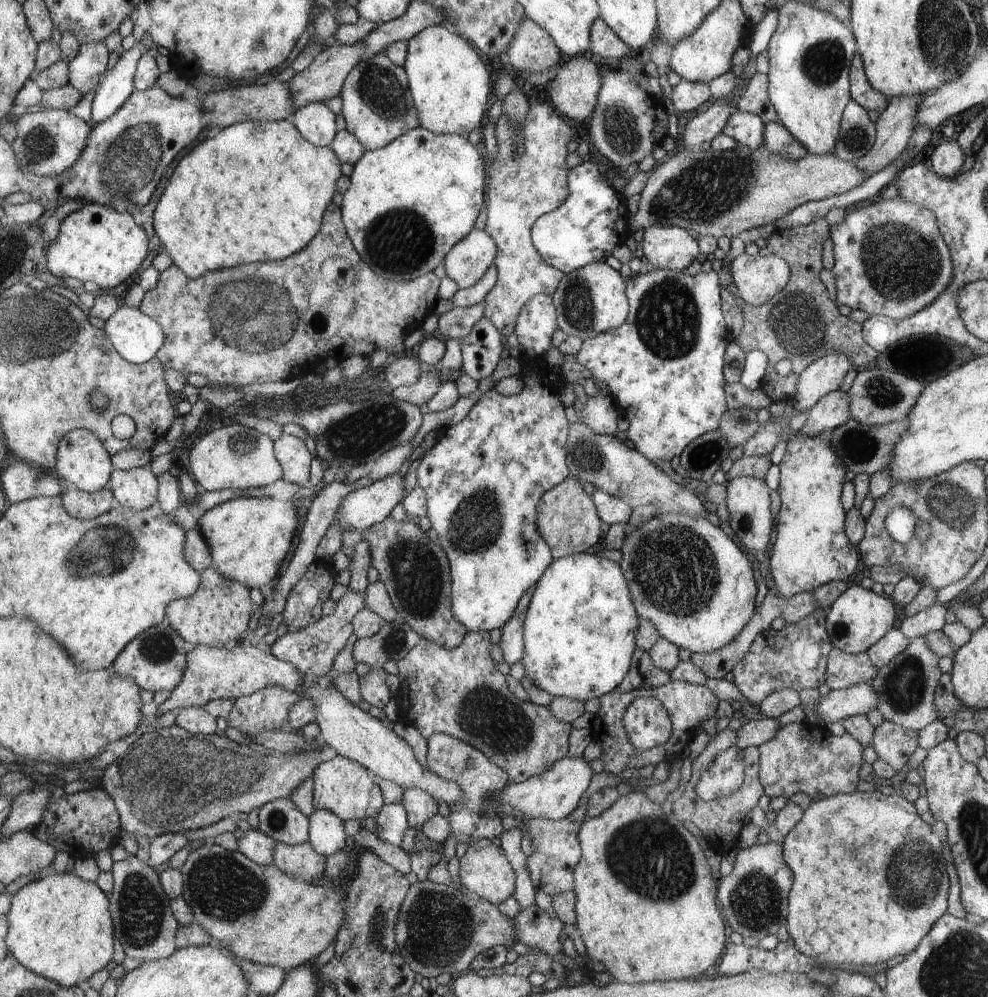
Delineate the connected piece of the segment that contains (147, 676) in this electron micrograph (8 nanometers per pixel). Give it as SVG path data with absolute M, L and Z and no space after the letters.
M164 619L160 624L149 628L148 631L142 632L136 639L128 644L117 656L116 662L112 664L111 669L126 678L132 678L139 685L142 690L150 690L150 692L158 692L158 690L170 690L180 684L180 678L184 678L186 666L186 656L193 651L195 646L186 644L184 638L177 631L173 629Z

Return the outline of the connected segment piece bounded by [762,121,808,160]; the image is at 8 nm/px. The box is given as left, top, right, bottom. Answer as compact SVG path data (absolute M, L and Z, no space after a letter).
M778 121L765 124L762 147L769 148L780 156L790 157L790 160L800 160L808 154L806 148L800 146L800 142Z

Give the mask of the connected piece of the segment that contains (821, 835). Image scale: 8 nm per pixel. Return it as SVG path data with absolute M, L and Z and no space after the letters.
M858 791L848 794L837 794L829 796L828 798L822 797L822 800L818 802L813 802L806 810L803 811L802 820L788 832L783 848L786 848L786 860L790 860L790 868L794 868L792 872L792 886L794 886L794 892L788 892L788 898L790 898L790 910L786 908L786 912L790 914L790 924L788 924L788 914L786 914L786 924L784 928L787 928L789 938L793 940L793 943L796 947L806 956L814 957L820 962L820 964L853 964L854 966L860 966L863 964L868 964L868 966L876 966L894 958L898 955L910 954L913 950L916 950L916 947L920 946L921 940L925 938L926 935L932 930L934 923L937 923L938 920L942 918L948 912L948 888L950 888L950 878L946 874L946 860L944 860L944 854L942 854L942 842L940 842L940 836L936 832L932 832L932 828L928 826L916 812L916 806L910 804L906 798L902 798L901 793L898 791L891 796L884 795L881 791Z

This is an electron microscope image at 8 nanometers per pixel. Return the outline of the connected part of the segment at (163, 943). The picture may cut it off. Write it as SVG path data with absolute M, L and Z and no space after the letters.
M136 855L123 861L114 861L111 871L114 888L110 904L120 950L133 959L153 961L170 958L177 951L177 918L173 914L169 895L161 884L160 876Z

